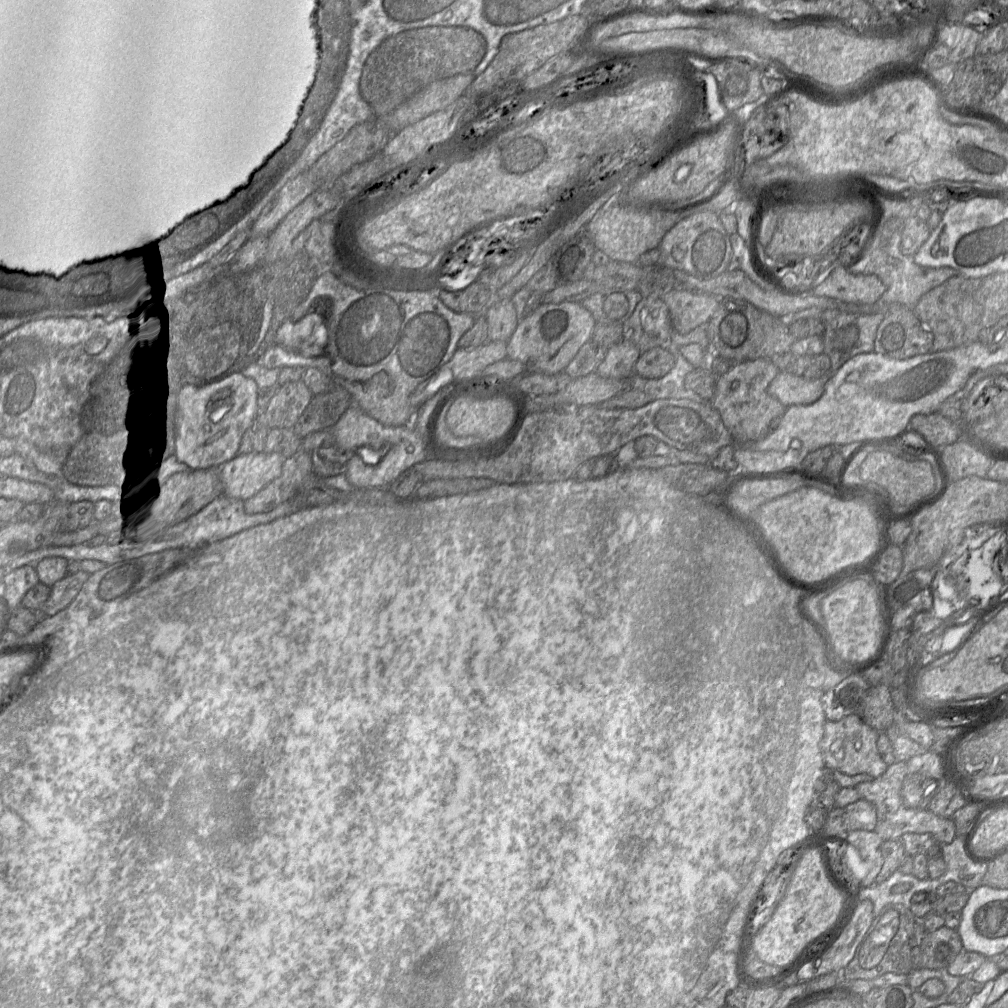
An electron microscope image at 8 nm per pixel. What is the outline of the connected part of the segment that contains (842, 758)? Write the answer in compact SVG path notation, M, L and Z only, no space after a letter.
M848 715L839 721L826 721L820 741L820 750L825 767L846 775L868 774L873 778L881 776L888 765L882 760L878 748L878 732L867 725L859 715Z

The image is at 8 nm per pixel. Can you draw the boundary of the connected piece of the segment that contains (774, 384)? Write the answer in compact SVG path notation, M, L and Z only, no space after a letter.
M779 372L771 381L768 393L785 407L809 405L824 393L829 375L817 379L806 379L791 372Z

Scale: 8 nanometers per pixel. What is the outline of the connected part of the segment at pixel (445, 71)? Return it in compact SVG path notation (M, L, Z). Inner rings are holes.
M428 26L403 31L386 39L368 56L359 81L360 93L372 108L375 118L387 116L431 82L458 74L473 73L483 59L485 52L485 39L471 28Z

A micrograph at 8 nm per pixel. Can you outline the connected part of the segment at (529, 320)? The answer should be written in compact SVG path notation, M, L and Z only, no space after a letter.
M579 302L543 303L519 321L507 341L507 357L522 362L527 371L564 372L579 349L592 338L596 321Z

